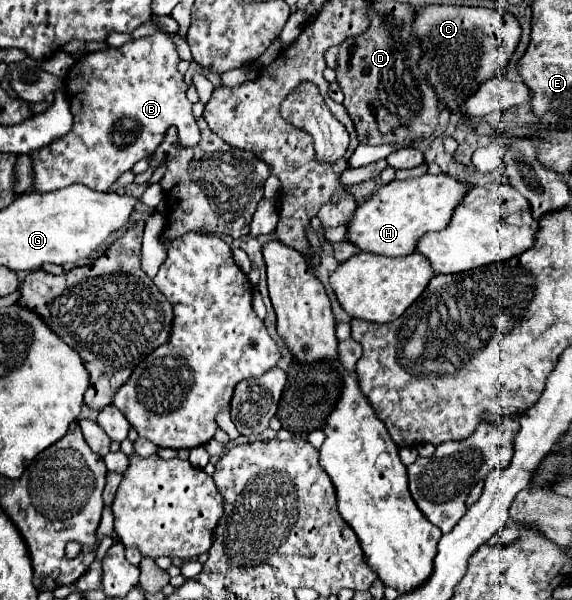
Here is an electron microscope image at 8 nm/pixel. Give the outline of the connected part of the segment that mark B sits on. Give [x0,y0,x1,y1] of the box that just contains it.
[32,32,200,192]

